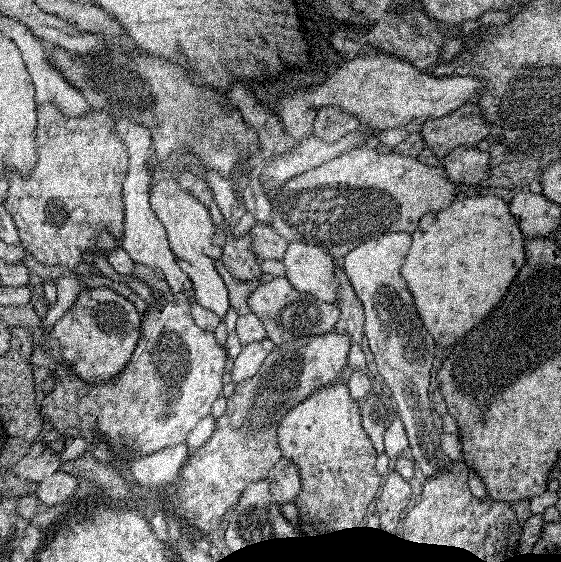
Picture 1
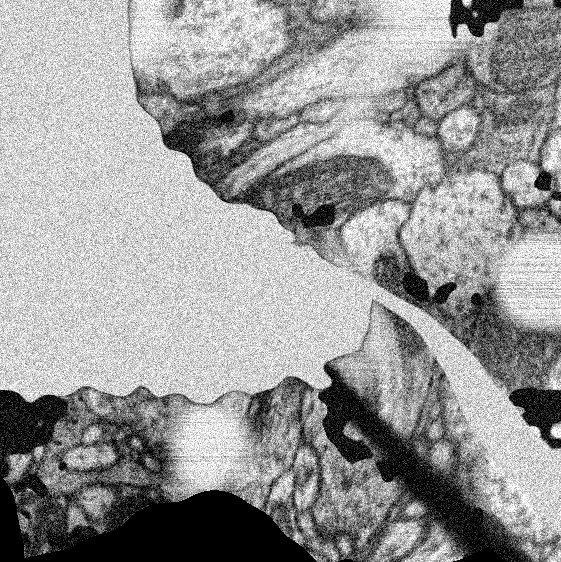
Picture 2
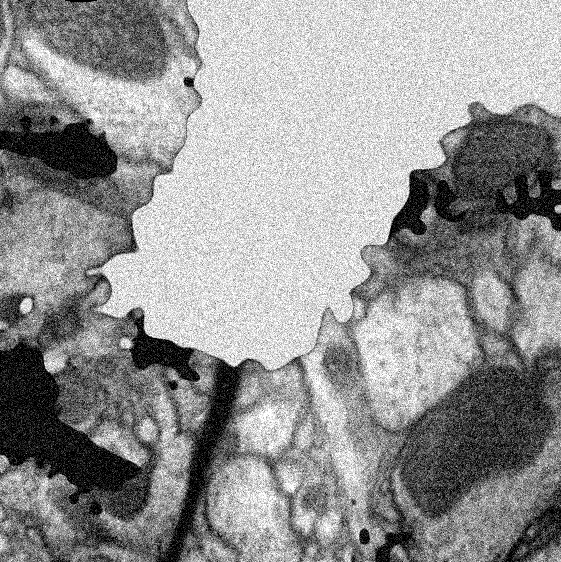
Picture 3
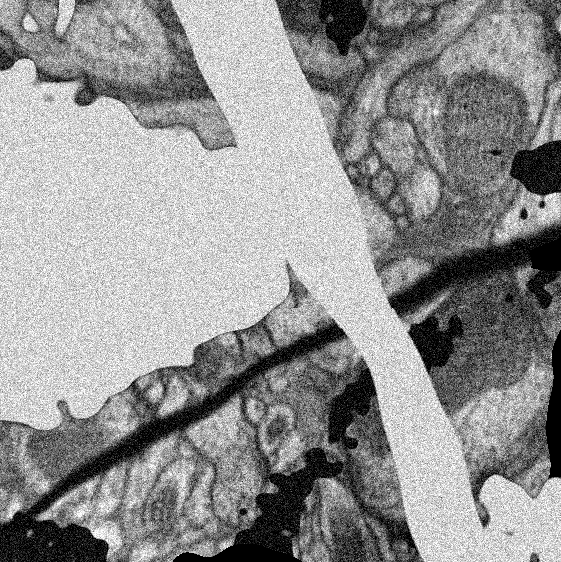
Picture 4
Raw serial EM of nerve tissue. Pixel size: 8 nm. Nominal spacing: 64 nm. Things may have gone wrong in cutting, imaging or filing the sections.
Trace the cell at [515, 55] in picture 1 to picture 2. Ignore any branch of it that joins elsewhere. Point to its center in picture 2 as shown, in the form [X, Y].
[516, 25]

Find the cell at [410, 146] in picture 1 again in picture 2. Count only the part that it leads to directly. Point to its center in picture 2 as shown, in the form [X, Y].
[409, 113]

